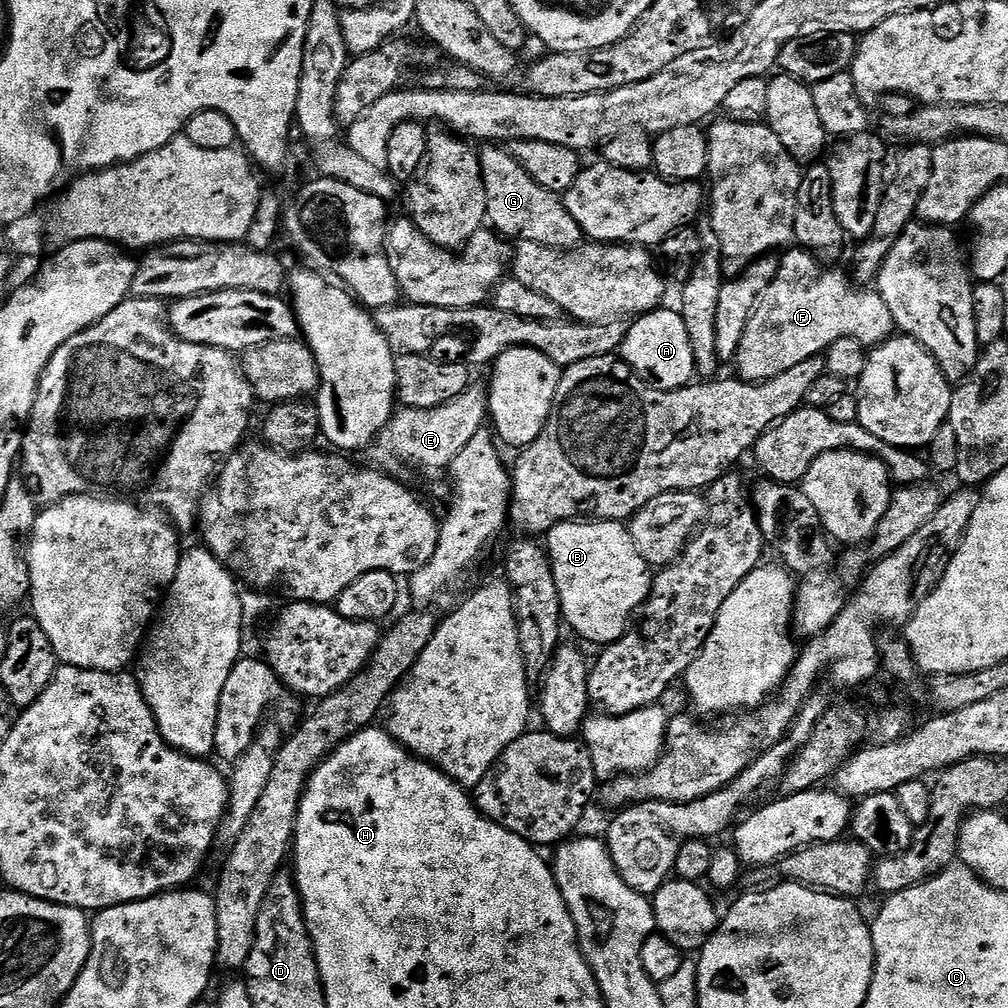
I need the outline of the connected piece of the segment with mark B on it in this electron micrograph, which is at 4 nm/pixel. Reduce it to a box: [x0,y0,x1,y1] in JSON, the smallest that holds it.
[546,519,654,646]

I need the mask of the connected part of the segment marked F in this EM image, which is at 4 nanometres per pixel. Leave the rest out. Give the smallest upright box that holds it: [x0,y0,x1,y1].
[734,251,897,384]

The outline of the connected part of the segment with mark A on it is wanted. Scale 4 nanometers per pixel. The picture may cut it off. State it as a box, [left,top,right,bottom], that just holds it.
[618,306,697,392]

